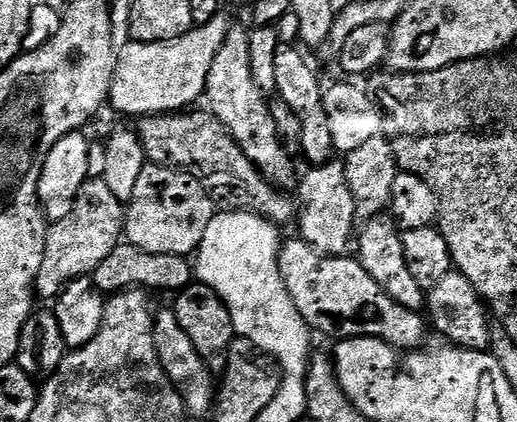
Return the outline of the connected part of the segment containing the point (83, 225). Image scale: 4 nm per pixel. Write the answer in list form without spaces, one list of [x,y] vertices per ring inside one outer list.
[[[89,178],[78,194],[76,205],[68,217],[50,223],[46,232],[44,262],[34,282],[39,300],[57,300],[58,294],[72,281],[93,276],[100,261],[108,258],[108,253],[116,249],[124,239],[126,207],[108,189],[101,178]]]

